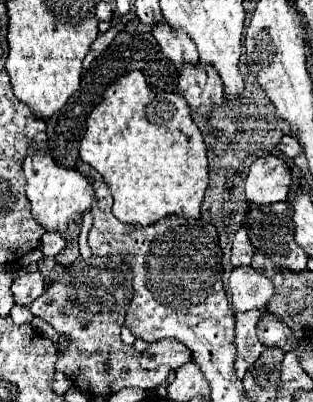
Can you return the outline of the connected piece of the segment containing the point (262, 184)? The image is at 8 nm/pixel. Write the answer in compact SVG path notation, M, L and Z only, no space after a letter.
M266 154L256 158L250 166L246 178L246 198L254 204L274 204L288 198L292 186L292 172L288 164L274 156Z

